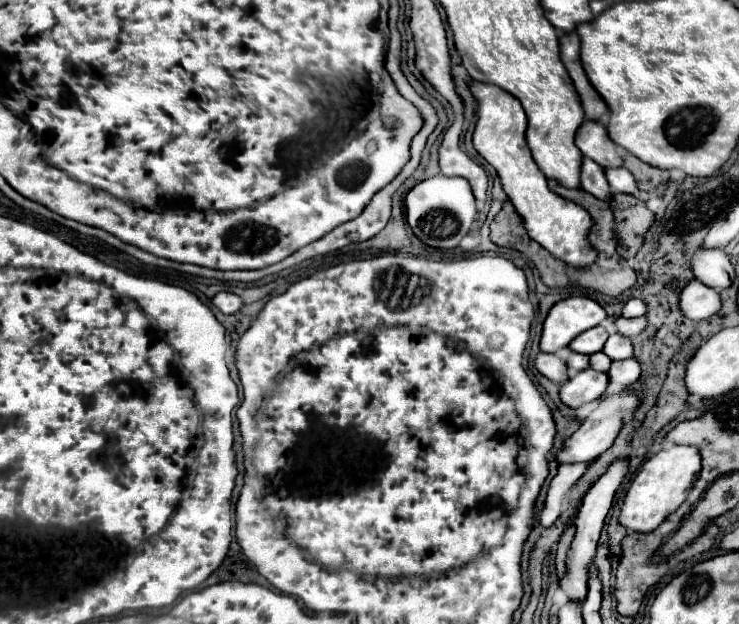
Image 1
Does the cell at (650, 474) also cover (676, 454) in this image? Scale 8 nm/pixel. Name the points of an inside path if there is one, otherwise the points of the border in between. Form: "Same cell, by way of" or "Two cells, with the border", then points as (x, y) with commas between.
Same cell, by way of (662, 462)

